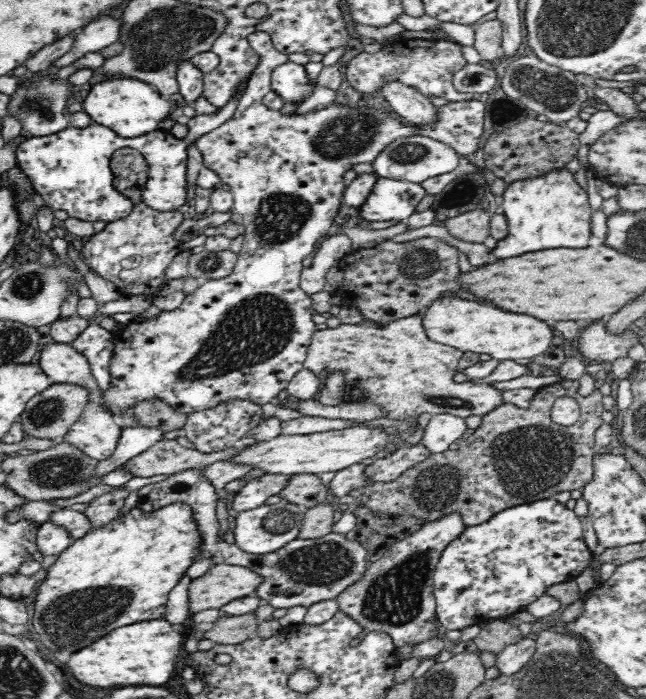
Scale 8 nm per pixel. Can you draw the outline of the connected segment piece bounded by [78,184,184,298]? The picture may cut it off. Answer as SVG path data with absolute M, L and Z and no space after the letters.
M114 184L111 185L116 193L124 195L124 197L129 199L133 203L134 208L125 218L108 223L101 232L82 240L80 249L78 250L80 258L94 275L98 275L100 278L112 282L123 296L157 297L161 288L167 283L168 279L165 277L165 273L167 272L168 266L182 252L181 243L174 239L174 231L182 224L184 216L180 210L173 212L152 211L140 198L138 200L132 200L136 194L130 188L120 192L120 190L114 188Z

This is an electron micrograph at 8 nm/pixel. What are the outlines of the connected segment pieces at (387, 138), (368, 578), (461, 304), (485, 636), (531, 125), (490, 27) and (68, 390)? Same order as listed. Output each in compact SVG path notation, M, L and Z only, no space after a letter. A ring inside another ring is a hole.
M252 33L247 37L248 44L254 49L258 58L257 67L252 76L247 81L245 93L237 102L238 107L235 108L233 115L217 126L213 131L196 137L194 146L199 150L202 166L215 172L223 184L230 186L230 192L233 194L233 208L234 213L240 214L244 219L243 236L244 244L240 252L238 252L238 259L234 271L230 276L216 279L205 280L200 283L199 288L194 292L188 294L182 301L182 304L171 311L160 311L154 318L141 317L134 319L128 323L120 324L118 329L112 334L112 343L115 345L112 360L108 364L109 368L109 385L107 389L101 390L101 407L109 412L113 417L119 416L122 418L128 410L132 411L134 406L138 406L144 400L161 400L164 404L171 406L176 412L182 412L190 415L194 412L204 412L210 408L216 408L220 404L228 404L232 400L248 400L252 404L262 406L268 404L272 398L276 398L282 390L288 386L288 383L300 370L303 369L303 364L307 360L308 348L311 344L311 338L316 330L315 323L312 321L314 310L311 307L311 298L300 289L300 274L303 271L302 260L314 250L314 244L331 232L331 227L335 225L333 217L338 213L341 198L344 192L344 180L342 174L346 170L350 170L353 164L359 162L372 162L379 152L384 150L387 144L400 137L412 136L412 127L407 129L398 125L396 120L390 119L386 112L377 110L372 106L363 106L360 104L359 108L339 107L338 105L330 105L329 107L317 108L310 111L308 114L292 114L281 115L279 110L268 110L262 104L262 97L271 90L271 73L280 64L284 64L290 58L287 54L282 54L273 47L269 34L266 33Z
M452 511L440 518L437 518L433 521L428 521L420 530L413 532L410 536L404 538L404 540L400 540L400 542L396 542L394 546L391 546L388 550L385 550L383 556L380 557L380 560L376 560L371 565L366 568L365 573L362 575L360 580L357 580L354 584L351 584L348 588L345 588L338 596L335 596L339 610L342 612L346 612L347 615L350 615L352 619L356 620L356 622L360 623L365 630L381 630L387 632L394 641L394 644L399 647L401 644L412 643L421 644L422 641L428 640L432 635L438 635L437 626L439 621L437 620L437 616L435 615L435 596L433 595L434 581L433 576L439 561L439 558L442 554L442 551L450 544L466 527L466 522L462 520L462 515L460 515L460 511Z
M456 297L436 299L421 315L428 340L447 345L462 354L485 354L497 361L516 361L542 355L553 337L548 325L534 316L501 308L486 308L484 304Z
M501 619L486 623L473 641L480 652L489 650L498 654L505 646L514 644L524 637L517 626Z
M528 118L518 126L506 130L504 134L488 136L486 146L482 149L484 149L487 168L496 177L509 183L566 167L568 161L577 154L580 146L579 133L570 130L564 124L552 123L545 118Z
M498 20L478 25L474 31L473 46L479 52L483 63L490 64L501 53L503 28Z
M52 383L27 402L19 420L25 434L36 438L58 438L66 435L83 411L88 409L88 402L90 402L88 387L72 383Z

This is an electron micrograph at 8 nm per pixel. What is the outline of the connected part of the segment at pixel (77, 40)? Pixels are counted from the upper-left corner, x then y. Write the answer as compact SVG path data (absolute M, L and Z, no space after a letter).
M110 16L92 20L86 28L81 29L73 36L70 50L54 62L52 70L68 66L88 52L98 52L118 40L121 19L112 19Z

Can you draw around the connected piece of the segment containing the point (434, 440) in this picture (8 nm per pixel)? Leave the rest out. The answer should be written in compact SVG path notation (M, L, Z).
M448 413L434 414L422 430L422 443L430 449L431 453L444 452L444 450L449 450L448 445L454 440L464 437L466 428L463 418Z

